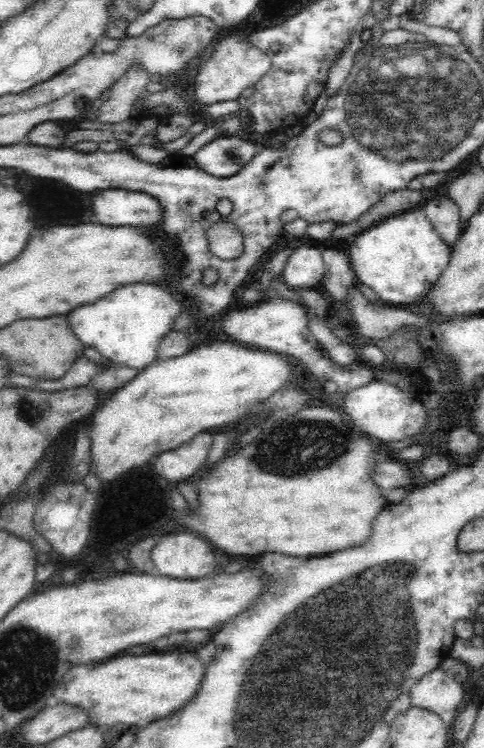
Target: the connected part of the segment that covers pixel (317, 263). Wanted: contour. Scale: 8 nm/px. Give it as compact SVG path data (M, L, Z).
M301 245L288 257L280 280L292 288L314 287L324 276L323 262L320 249L315 246Z

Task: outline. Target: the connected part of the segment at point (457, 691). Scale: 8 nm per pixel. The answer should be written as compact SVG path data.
M438 668L419 678L411 686L410 696L411 706L437 714L450 730L464 700L464 686Z

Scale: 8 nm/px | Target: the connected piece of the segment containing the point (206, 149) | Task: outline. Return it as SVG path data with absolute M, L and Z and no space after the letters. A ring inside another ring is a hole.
M220 135L193 154L192 163L218 178L234 176L255 155L254 144L234 135Z

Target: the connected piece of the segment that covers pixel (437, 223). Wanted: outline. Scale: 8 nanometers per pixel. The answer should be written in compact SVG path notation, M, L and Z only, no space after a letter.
M440 192L438 196L430 196L430 202L423 202L421 207L435 230L452 250L461 232L460 207L445 192Z

